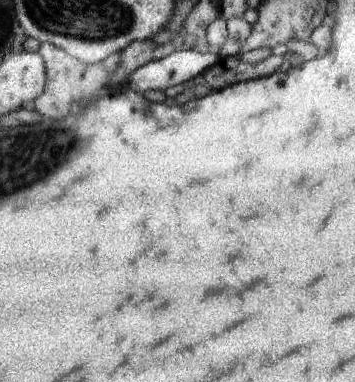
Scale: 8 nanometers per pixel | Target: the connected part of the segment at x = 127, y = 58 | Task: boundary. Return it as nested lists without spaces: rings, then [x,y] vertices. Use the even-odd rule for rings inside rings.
[[[150,41],[134,42],[120,52],[122,56],[121,64],[111,77],[110,88],[104,93],[108,93],[110,89],[125,90],[127,86],[128,76],[135,72],[138,68],[149,64],[153,61],[152,52],[155,50]]]

